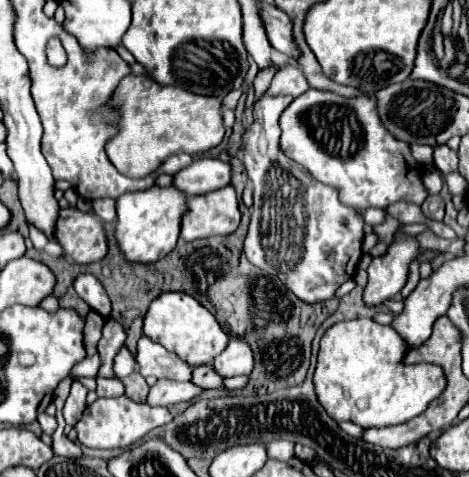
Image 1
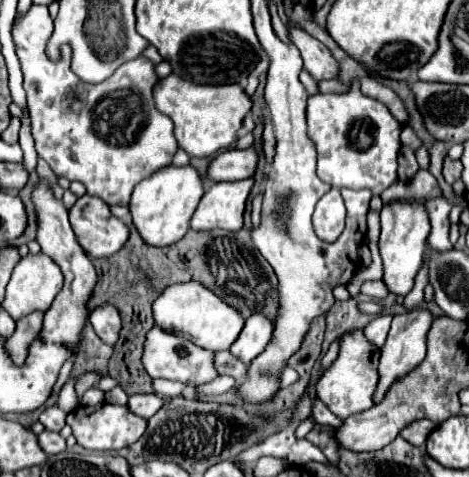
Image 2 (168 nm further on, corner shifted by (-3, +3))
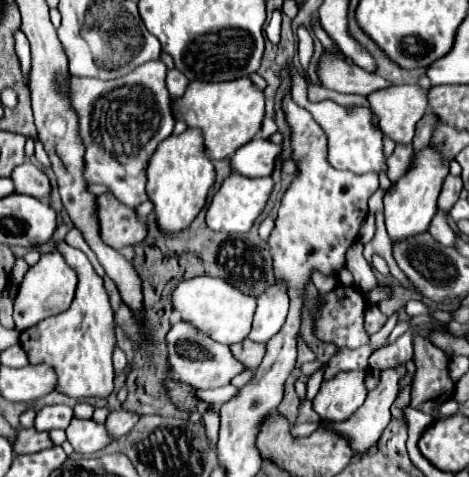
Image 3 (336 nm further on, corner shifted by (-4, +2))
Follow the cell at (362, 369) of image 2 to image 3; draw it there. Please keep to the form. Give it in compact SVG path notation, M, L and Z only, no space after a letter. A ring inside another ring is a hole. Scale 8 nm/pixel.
M338 372L334 378L324 380L312 408L322 420L338 422L348 420L366 398L364 372Z

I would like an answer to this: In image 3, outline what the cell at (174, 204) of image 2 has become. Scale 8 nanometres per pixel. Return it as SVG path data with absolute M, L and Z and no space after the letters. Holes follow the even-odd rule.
M186 128L182 134L170 134L162 140L148 164L148 198L154 202L160 230L176 232L186 228L204 208L214 182L216 170L204 150L204 136L200 130Z

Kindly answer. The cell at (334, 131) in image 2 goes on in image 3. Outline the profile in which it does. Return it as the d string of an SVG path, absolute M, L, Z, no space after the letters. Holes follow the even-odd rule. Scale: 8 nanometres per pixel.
M292 62L288 70L292 82L291 92L294 102L296 100L296 104L308 108L308 112L314 116L314 120L322 126L322 130L328 136L328 162L338 170L348 170L348 172L356 172L356 174L384 170L386 162L384 162L384 154L382 154L382 132L372 126L370 110L364 106L352 106L352 110L348 110L346 106L340 106L332 100L310 102L306 98L306 92L299 90L299 85L307 85L305 78L298 73Z

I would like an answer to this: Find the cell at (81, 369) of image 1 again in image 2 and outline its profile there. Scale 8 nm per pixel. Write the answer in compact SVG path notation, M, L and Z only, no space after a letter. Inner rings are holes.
M69 377L67 383L63 385L59 393L57 405L66 413L70 413L79 406L78 397L74 387L75 381Z

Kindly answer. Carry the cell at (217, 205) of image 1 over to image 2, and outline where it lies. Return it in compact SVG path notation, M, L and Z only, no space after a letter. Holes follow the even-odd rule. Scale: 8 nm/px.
M253 179L233 183L213 183L199 201L197 211L191 217L193 231L227 229L239 231L243 225L245 199L253 187Z

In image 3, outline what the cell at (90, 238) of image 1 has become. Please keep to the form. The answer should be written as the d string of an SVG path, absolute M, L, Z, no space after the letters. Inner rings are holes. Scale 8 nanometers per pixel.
M110 192L98 196L98 216L100 216L100 234L104 242L116 250L140 244L148 234L146 224L138 220L136 208L122 204Z

